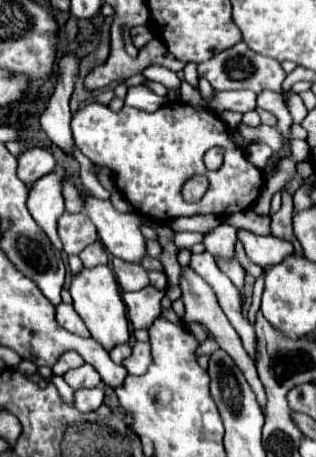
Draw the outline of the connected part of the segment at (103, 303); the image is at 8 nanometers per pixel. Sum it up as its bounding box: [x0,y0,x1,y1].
[69,266,131,352]

